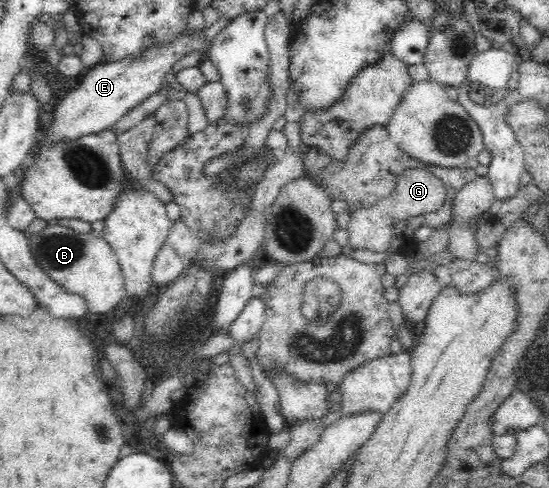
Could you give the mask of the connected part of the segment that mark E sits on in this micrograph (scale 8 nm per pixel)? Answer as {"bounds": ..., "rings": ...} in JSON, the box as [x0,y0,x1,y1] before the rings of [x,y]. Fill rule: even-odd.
{"bounds":[46,25,208,141],"rings":[[[187,25],[185,31],[181,35],[175,35],[175,39],[171,39],[169,43],[155,43],[135,55],[127,55],[125,59],[95,64],[80,76],[79,86],[70,90],[55,106],[53,123],[46,131],[46,137],[50,137],[50,141],[61,141],[111,129],[111,125],[129,109],[145,101],[149,94],[160,91],[165,83],[165,75],[181,57],[195,52],[203,53],[208,46],[204,31],[192,31]]]}

